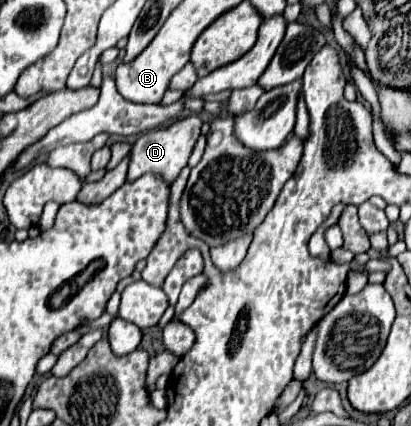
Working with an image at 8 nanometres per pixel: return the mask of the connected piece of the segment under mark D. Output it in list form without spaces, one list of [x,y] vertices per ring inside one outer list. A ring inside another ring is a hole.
[[[188,116],[184,120],[170,124],[168,128],[154,128],[150,132],[144,132],[132,146],[126,182],[134,182],[136,178],[144,176],[144,174],[158,174],[168,184],[172,184],[174,178],[178,176],[178,170],[182,170],[186,166],[188,156],[196,144],[196,138],[200,136],[200,128],[202,128],[200,116]]]

